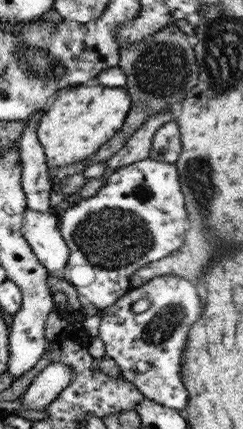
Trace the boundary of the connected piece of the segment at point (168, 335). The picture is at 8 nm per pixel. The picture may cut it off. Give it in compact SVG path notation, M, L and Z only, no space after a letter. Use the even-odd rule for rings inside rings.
M163 275L133 288L127 295L119 297L115 305L99 312L98 338L105 345L106 355L116 361L124 379L135 385L145 398L163 407L178 411L189 403L182 378L181 358L189 331L202 312L202 305L201 292L193 283L177 275ZM143 299L150 300L151 307L139 314L133 312L131 306Z

